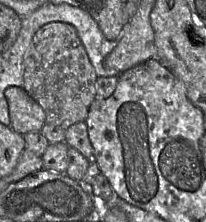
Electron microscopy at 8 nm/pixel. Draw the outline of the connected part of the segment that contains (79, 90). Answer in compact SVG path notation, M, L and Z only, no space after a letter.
M51 22L40 27L24 57L23 89L43 108L46 123L68 128L86 121L97 98L96 72L76 29L65 22Z

